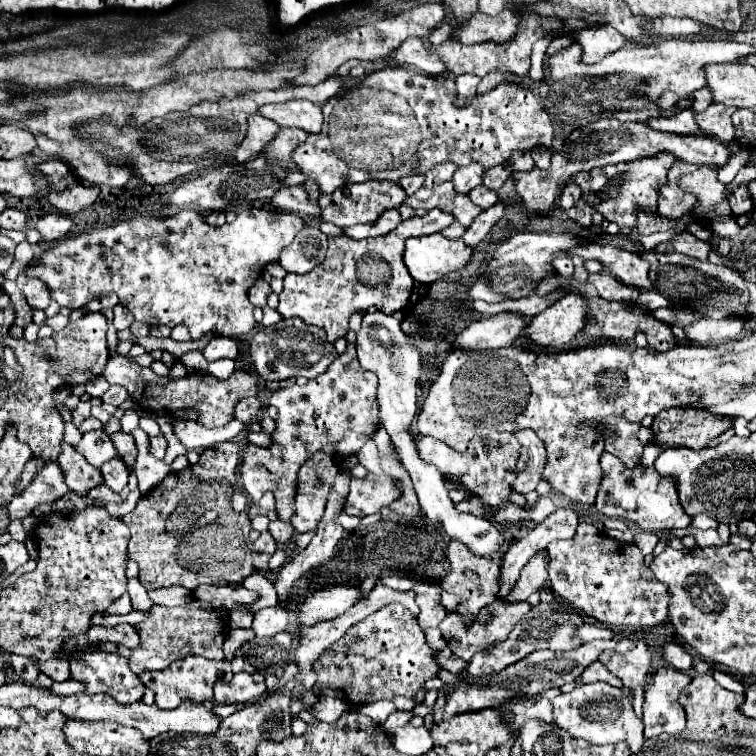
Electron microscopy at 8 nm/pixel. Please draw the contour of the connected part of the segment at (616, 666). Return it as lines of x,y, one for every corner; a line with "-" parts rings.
622,638
614,650
600,656
600,662
618,676
626,688
632,688
632,684
646,684
650,660
652,650
644,642
632,638

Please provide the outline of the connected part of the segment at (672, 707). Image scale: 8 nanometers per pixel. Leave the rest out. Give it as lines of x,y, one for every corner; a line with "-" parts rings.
672,666
652,672
652,684
644,688
645,739
661,734
680,734
686,726
684,708
678,704
680,692
690,684
690,676

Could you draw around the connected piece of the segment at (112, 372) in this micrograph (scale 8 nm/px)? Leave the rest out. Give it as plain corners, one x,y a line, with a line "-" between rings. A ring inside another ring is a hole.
114,354
108,360
104,378
110,384
124,386
136,404
140,404
142,408
148,408
152,412
158,412
158,414
172,412
176,408
196,408
200,412
200,422
206,424
208,428
228,424
232,420
232,408
236,406
236,402
246,396
258,394
258,376
246,372
244,368
236,368
234,374
226,380
218,380
204,372
194,372
180,380
168,380
166,376
158,376
150,368
142,368
136,362
130,362
128,358
124,358
120,354
-
174,400
176,400
176,404
174,404

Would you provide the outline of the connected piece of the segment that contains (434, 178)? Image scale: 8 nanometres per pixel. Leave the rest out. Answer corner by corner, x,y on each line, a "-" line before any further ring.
442,162
442,164
436,164
432,170
428,170
426,172
426,182
424,182
424,186
426,188
432,188
432,186
436,186
436,184
440,184
440,182
444,182
444,180
450,180
452,178
452,174
456,172
456,164
452,164
452,162

